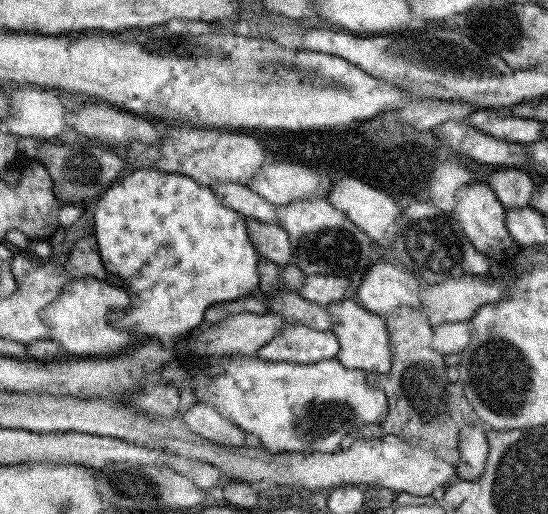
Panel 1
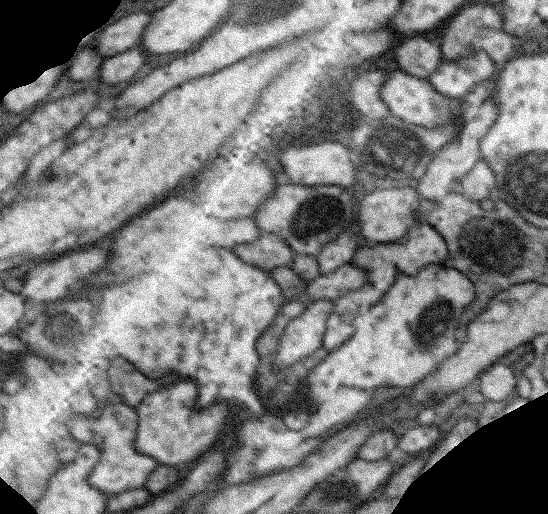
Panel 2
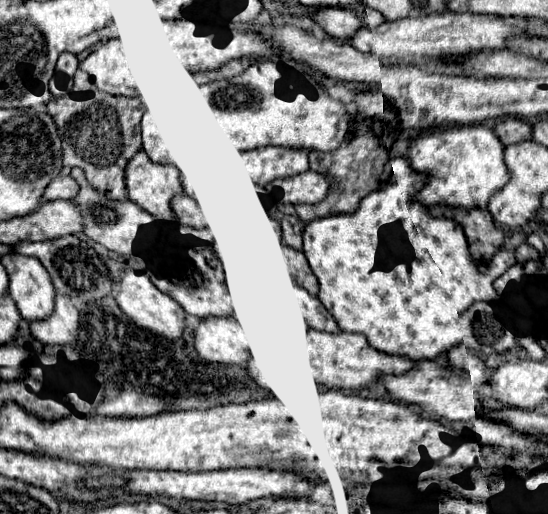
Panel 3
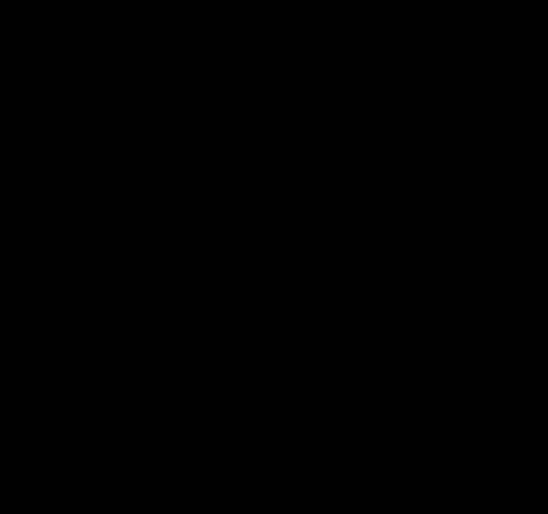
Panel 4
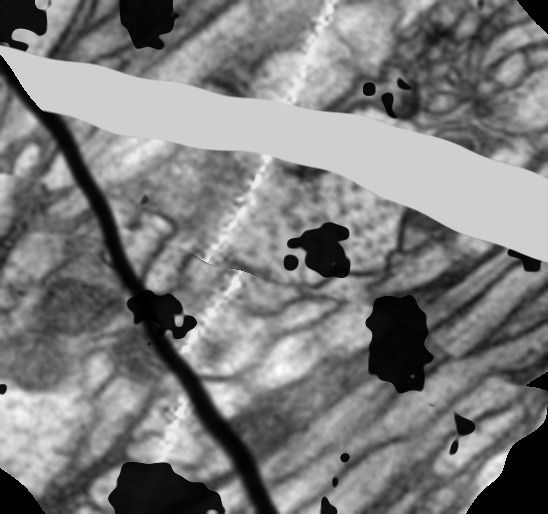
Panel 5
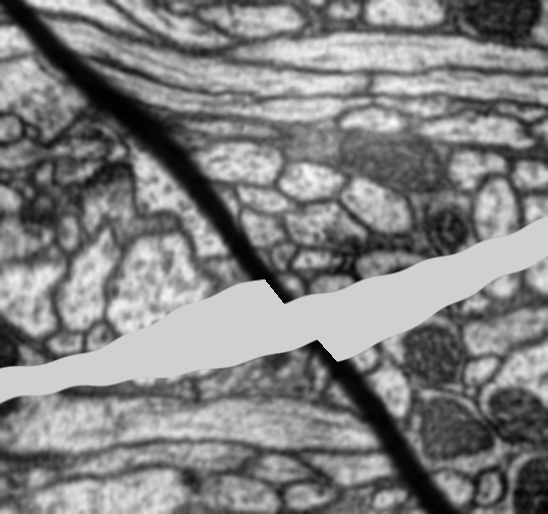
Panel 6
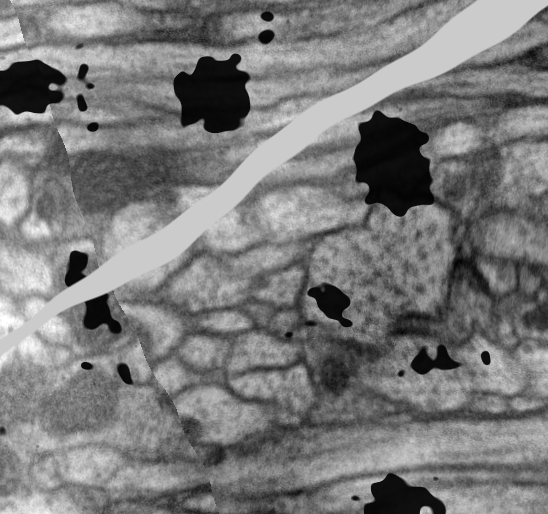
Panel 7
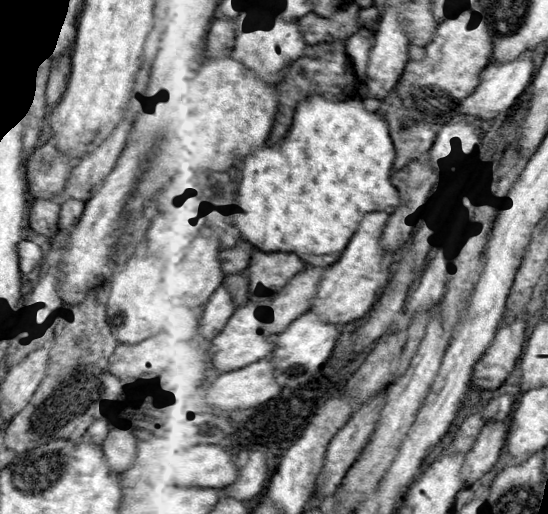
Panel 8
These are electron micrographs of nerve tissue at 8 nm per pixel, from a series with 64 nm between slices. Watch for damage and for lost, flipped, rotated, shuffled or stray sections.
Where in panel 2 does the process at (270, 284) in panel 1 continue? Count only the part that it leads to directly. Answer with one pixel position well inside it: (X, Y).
(293, 285)

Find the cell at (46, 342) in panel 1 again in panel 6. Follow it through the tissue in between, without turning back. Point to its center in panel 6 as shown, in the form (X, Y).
(97, 340)

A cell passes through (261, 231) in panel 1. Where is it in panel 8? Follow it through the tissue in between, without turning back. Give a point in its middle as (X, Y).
(266, 272)

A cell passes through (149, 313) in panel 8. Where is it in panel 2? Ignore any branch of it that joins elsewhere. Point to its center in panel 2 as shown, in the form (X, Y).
(398, 342)

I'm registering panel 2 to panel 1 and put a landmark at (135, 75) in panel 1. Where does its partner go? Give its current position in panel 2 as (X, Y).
(39, 225)

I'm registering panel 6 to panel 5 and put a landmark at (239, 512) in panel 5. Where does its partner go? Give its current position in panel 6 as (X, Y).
(480, 114)

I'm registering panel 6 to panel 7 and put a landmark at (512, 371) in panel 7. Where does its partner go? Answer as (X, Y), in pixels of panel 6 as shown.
(78, 296)

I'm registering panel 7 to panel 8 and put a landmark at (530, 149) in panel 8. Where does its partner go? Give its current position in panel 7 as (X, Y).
(466, 75)

